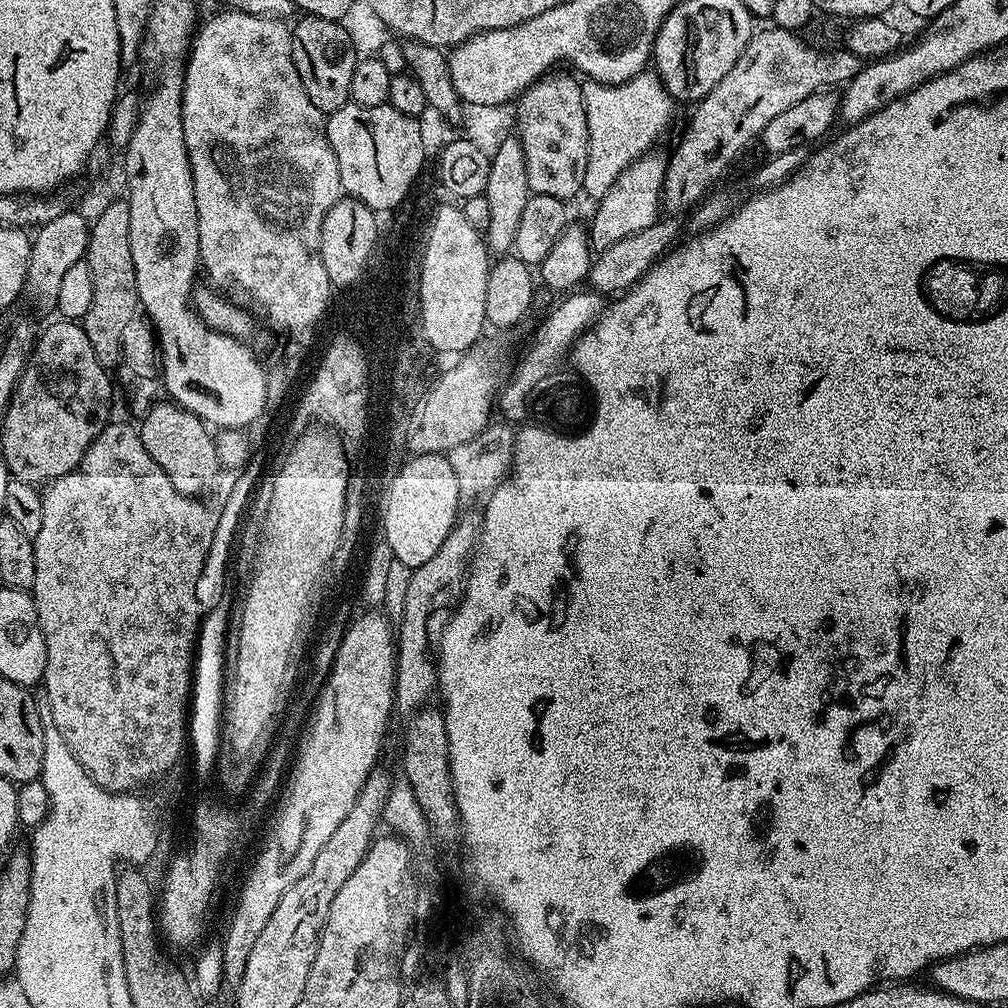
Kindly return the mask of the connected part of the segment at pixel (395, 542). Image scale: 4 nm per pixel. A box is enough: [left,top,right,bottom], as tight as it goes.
[382,453,462,570]

